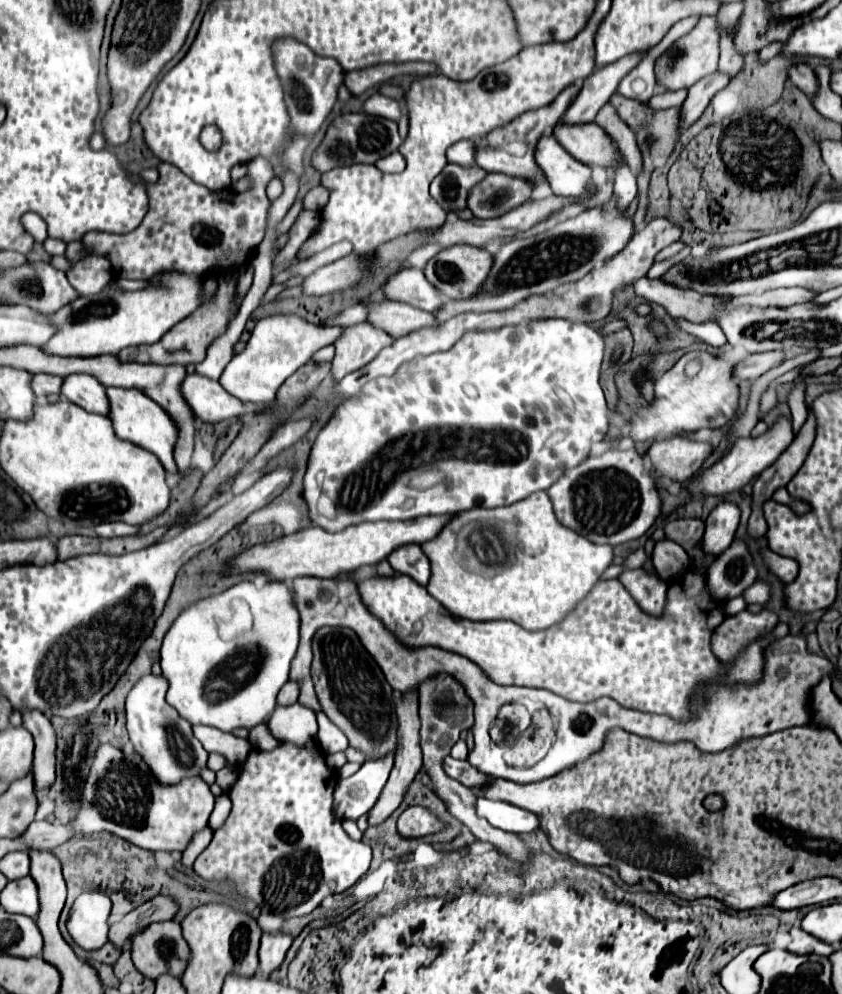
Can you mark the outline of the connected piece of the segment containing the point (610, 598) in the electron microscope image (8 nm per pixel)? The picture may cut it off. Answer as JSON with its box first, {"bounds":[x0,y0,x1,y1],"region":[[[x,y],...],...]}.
{"bounds":[357,554,789,722],"region":[[[703,554],[703,564],[695,566],[693,570],[685,572],[681,578],[669,582],[667,590],[667,604],[661,616],[651,616],[635,602],[635,598],[627,592],[621,580],[601,580],[595,588],[587,594],[585,600],[559,624],[531,632],[515,622],[471,622],[465,618],[457,618],[449,614],[429,592],[417,584],[413,578],[399,574],[393,578],[369,578],[357,582],[359,594],[367,608],[383,620],[383,624],[399,636],[405,646],[441,646],[443,650],[451,650],[461,654],[481,666],[487,676],[503,686],[529,686],[529,688],[545,688],[553,694],[559,694],[573,702],[593,702],[601,696],[609,696],[617,700],[621,706],[651,712],[651,714],[667,714],[677,722],[689,722],[697,716],[693,710],[693,702],[697,698],[697,690],[703,686],[717,686],[717,688],[733,688],[733,686],[753,686],[763,680],[765,672],[765,656],[763,650],[789,634],[785,622],[779,622],[769,634],[753,640],[747,644],[733,662],[721,662],[717,656],[711,654],[711,634],[713,630],[725,620],[725,604],[717,602],[707,584],[707,568],[715,560],[713,554]]]}

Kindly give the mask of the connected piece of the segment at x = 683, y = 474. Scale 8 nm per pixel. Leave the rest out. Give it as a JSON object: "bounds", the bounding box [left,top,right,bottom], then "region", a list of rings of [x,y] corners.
{"bounds":[647,436,713,482],"region":[[[673,436],[667,440],[657,440],[647,456],[653,468],[661,476],[669,476],[673,482],[689,480],[711,456],[713,444],[697,442],[687,436]]]}

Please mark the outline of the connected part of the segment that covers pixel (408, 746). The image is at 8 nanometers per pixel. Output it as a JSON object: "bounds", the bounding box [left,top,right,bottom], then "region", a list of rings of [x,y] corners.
{"bounds":[369,688,423,824],"region":[[[415,688],[401,696],[401,702],[397,704],[397,718],[399,718],[399,730],[397,730],[399,746],[397,746],[397,754],[395,754],[395,766],[391,770],[391,776],[389,776],[377,804],[369,812],[369,824],[381,824],[383,820],[387,820],[397,810],[397,806],[403,800],[407,786],[413,782],[415,774],[423,766],[421,764],[421,748],[419,748],[419,714],[417,714],[417,690]]]}

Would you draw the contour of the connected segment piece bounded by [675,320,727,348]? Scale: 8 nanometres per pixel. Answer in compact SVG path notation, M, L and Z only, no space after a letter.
M675 320L675 326L695 338L699 338L701 342L709 344L709 346L725 346L727 344L727 338L725 338L725 332L723 328L717 324L717 322L701 322L701 324L693 324L693 322L687 322L687 320Z

